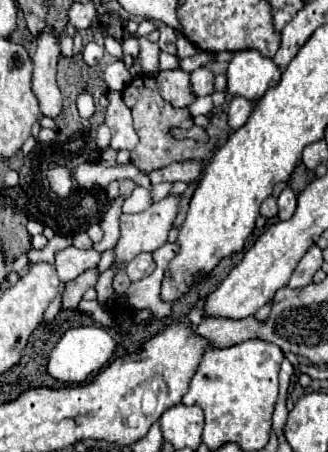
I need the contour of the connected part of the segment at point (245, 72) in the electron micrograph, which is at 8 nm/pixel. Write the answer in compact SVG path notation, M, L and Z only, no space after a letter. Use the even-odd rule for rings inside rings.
M240 50L234 52L228 70L226 70L226 92L234 96L242 96L250 102L260 100L268 88L278 84L280 70L260 52Z

